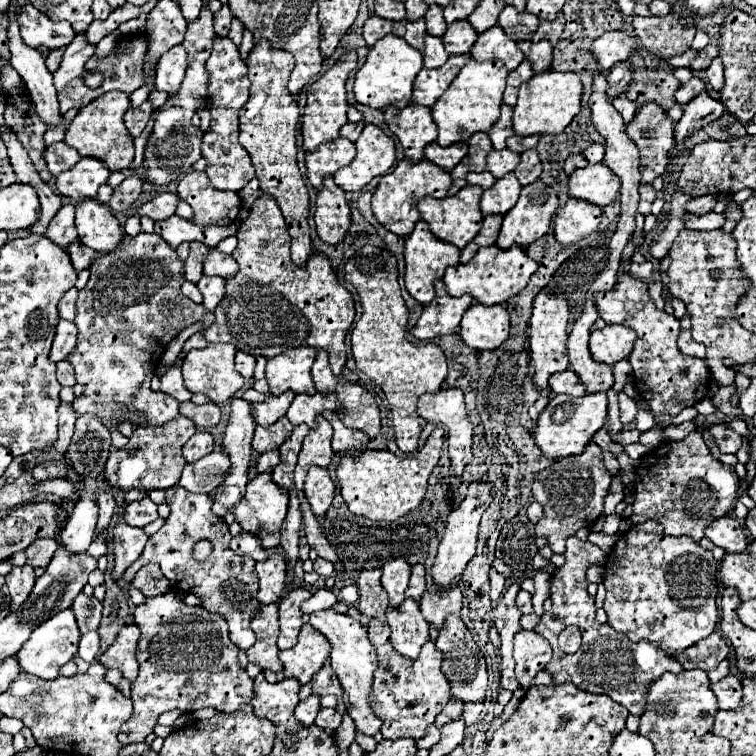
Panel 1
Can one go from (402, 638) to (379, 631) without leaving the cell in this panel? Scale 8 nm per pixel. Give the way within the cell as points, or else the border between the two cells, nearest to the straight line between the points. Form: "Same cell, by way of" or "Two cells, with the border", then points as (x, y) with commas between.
Two cells, with the border (385, 620), (390, 626), (390, 641), (395, 650), (403, 656), (415, 659), (419, 656), (422, 647), (430, 640)

